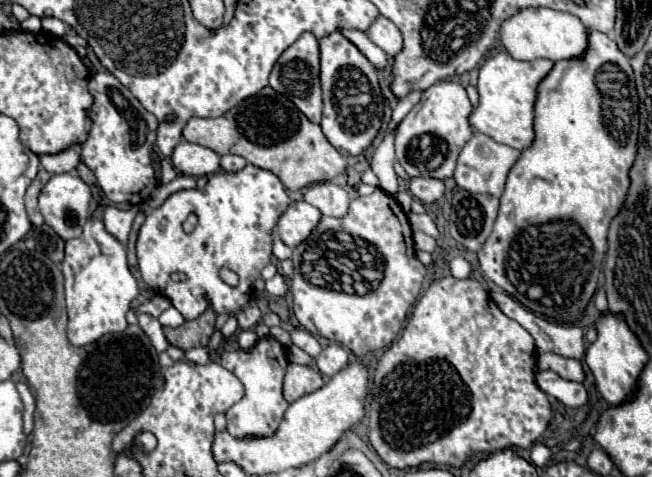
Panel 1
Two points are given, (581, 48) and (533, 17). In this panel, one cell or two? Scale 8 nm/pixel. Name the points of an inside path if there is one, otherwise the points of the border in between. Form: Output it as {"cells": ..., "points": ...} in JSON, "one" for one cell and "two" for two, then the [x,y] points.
{"cells":"one","points":[[578,48],[554,39]]}

